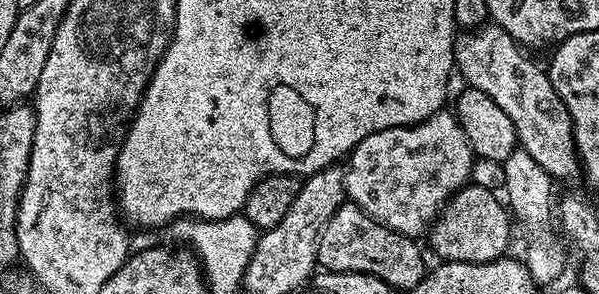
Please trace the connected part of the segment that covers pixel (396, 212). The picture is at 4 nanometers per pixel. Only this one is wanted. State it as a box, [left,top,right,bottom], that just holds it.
[344,111,475,239]

